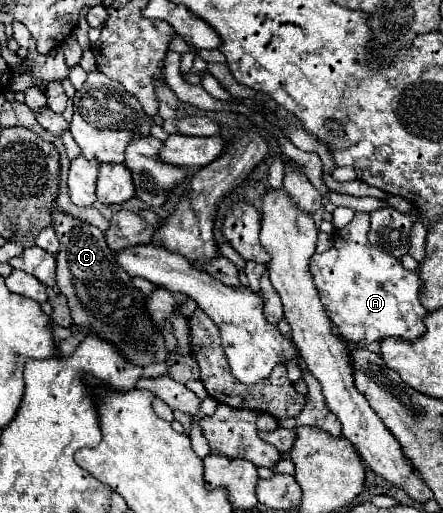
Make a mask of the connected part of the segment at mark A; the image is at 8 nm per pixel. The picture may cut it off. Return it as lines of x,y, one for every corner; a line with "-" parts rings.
356,212
352,222
346,224
342,230
336,232
334,244
330,250
322,254
312,254
310,258
310,274
314,280
314,286
320,294
320,302
324,304
328,316
332,322
340,328
340,334
356,344
370,344
376,340
382,340
386,336
398,336
404,340
416,340
426,332
424,328
424,316
426,308
418,300
420,290
420,278
416,272
402,268
400,260
392,258
378,246
368,244
368,228
370,228
370,214
368,212

